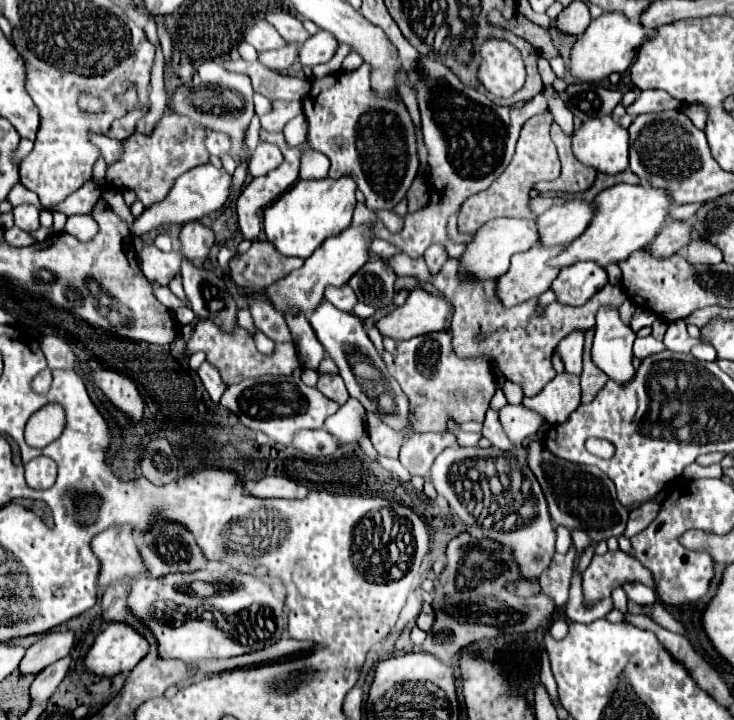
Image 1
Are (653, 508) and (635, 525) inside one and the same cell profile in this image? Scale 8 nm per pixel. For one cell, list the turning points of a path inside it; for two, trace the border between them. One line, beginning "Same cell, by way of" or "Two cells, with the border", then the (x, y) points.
Same cell, by way of (645, 516)

